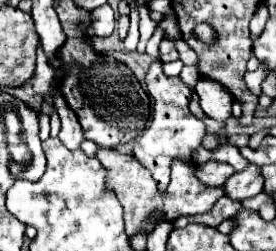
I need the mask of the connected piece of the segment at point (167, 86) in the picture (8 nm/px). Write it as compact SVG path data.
M155 60L147 72L145 78L145 90L153 98L153 120L151 126L145 128L133 142L133 156L153 174L159 192L163 194L169 186L169 172L171 172L171 162L173 160L183 160L187 164L193 164L193 152L203 146L203 140L207 136L205 124L197 120L189 112L189 98L191 92L189 88L181 82L181 78L169 78L163 74L163 64Z

